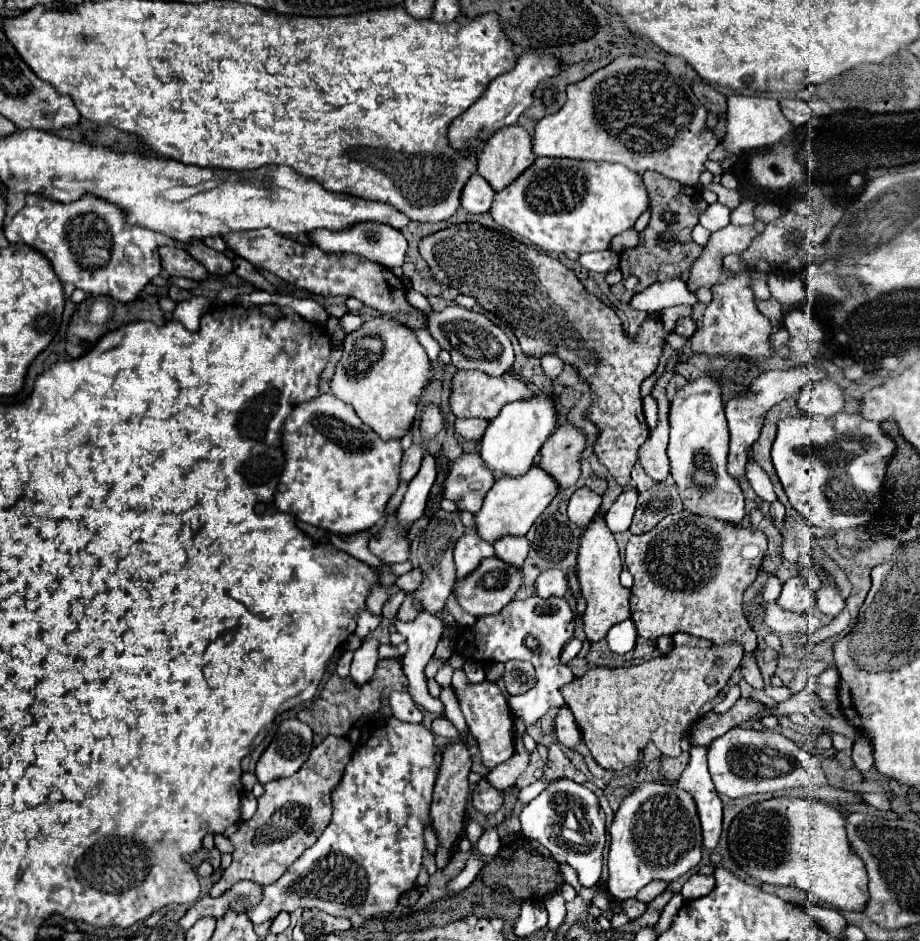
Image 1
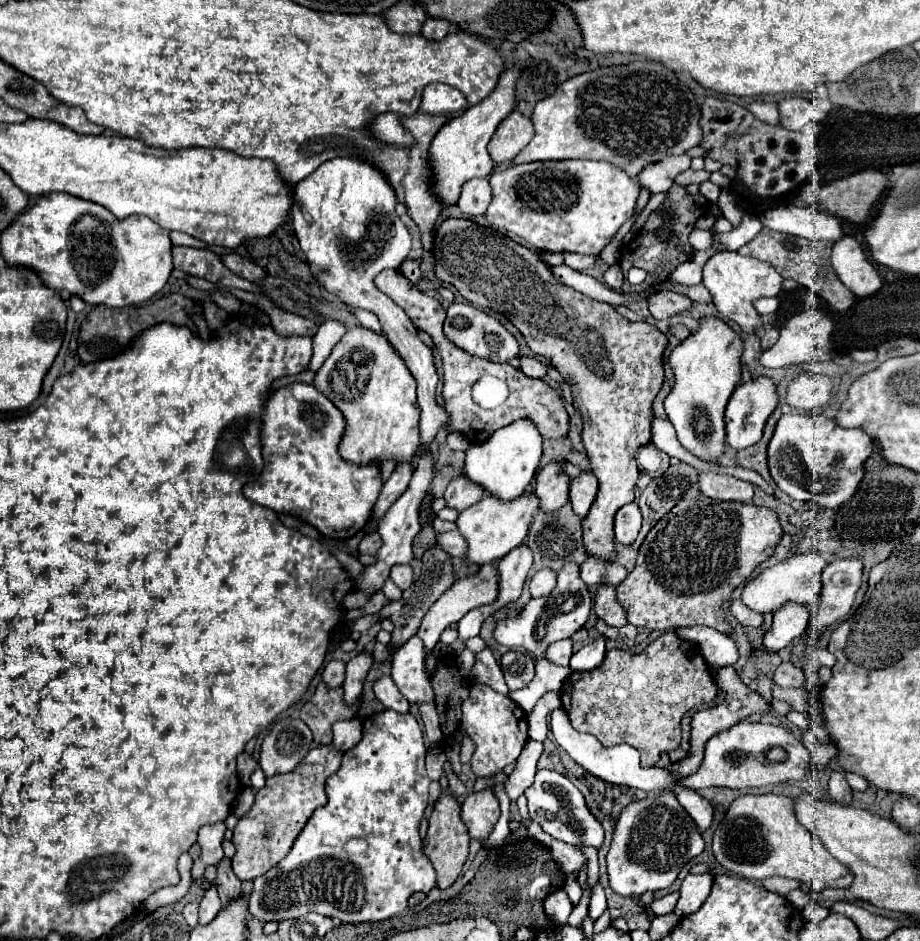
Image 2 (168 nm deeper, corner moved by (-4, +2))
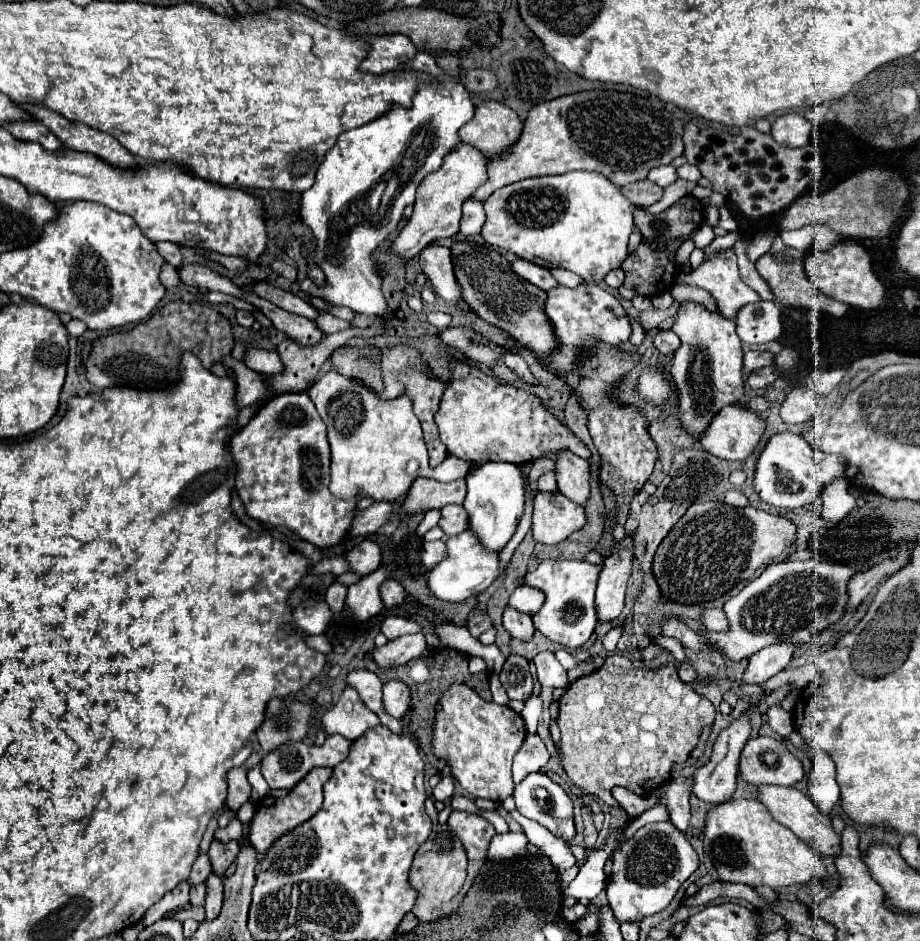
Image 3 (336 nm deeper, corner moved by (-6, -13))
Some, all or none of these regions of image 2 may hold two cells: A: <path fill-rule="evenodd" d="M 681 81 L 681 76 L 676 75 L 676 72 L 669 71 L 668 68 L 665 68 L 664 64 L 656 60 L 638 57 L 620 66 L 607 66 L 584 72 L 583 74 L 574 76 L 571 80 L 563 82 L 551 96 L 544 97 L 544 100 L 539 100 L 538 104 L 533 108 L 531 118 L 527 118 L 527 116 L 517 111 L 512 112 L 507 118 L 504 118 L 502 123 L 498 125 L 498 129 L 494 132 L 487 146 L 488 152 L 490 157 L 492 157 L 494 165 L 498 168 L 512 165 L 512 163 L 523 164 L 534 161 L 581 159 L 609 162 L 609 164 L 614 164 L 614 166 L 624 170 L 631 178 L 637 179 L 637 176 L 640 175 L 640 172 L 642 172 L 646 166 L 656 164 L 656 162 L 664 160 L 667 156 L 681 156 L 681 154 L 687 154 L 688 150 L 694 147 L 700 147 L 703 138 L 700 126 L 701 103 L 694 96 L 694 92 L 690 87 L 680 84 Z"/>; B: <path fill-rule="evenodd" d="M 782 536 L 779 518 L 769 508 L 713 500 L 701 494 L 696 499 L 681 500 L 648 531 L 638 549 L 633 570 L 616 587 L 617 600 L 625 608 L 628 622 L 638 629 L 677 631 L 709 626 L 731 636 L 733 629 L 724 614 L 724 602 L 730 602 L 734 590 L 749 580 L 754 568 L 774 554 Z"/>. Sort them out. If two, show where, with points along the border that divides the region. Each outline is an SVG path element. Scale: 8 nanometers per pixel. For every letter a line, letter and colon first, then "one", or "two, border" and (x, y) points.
A: two, border (531, 118), (530, 121), (534, 133), (528, 143), (514, 157), (513, 162)
B: one

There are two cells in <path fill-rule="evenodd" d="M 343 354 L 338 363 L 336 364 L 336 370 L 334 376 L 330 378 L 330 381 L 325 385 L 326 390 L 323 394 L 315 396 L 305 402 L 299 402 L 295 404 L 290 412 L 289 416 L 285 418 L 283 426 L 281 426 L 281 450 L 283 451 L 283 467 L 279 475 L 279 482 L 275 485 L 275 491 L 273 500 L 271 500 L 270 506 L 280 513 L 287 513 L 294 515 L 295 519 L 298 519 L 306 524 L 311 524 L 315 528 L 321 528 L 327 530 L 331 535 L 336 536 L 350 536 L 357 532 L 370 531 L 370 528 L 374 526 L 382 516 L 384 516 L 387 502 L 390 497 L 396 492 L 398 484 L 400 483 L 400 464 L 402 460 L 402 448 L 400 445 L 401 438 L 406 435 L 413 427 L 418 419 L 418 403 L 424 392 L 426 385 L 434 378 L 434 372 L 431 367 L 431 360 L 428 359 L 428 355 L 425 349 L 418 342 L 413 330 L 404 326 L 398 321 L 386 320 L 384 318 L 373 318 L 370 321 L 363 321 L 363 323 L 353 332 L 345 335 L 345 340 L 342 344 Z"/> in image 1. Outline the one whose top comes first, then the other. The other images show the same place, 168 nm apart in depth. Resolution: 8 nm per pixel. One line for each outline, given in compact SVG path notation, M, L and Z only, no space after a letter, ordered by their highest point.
M373 318L363 323L353 332L345 335L342 344L343 354L334 376L325 385L326 390L341 402L352 406L357 417L383 441L398 441L413 427L418 419L418 403L426 385L434 378L431 360L418 342L413 330L398 321Z
M324 390L323 394L295 404L281 426L281 450L283 467L279 482L275 485L270 506L280 513L294 515L306 524L327 530L331 535L350 536L370 531L382 516L387 502L400 483L402 460L401 440L383 441L369 426L361 422L352 406Z

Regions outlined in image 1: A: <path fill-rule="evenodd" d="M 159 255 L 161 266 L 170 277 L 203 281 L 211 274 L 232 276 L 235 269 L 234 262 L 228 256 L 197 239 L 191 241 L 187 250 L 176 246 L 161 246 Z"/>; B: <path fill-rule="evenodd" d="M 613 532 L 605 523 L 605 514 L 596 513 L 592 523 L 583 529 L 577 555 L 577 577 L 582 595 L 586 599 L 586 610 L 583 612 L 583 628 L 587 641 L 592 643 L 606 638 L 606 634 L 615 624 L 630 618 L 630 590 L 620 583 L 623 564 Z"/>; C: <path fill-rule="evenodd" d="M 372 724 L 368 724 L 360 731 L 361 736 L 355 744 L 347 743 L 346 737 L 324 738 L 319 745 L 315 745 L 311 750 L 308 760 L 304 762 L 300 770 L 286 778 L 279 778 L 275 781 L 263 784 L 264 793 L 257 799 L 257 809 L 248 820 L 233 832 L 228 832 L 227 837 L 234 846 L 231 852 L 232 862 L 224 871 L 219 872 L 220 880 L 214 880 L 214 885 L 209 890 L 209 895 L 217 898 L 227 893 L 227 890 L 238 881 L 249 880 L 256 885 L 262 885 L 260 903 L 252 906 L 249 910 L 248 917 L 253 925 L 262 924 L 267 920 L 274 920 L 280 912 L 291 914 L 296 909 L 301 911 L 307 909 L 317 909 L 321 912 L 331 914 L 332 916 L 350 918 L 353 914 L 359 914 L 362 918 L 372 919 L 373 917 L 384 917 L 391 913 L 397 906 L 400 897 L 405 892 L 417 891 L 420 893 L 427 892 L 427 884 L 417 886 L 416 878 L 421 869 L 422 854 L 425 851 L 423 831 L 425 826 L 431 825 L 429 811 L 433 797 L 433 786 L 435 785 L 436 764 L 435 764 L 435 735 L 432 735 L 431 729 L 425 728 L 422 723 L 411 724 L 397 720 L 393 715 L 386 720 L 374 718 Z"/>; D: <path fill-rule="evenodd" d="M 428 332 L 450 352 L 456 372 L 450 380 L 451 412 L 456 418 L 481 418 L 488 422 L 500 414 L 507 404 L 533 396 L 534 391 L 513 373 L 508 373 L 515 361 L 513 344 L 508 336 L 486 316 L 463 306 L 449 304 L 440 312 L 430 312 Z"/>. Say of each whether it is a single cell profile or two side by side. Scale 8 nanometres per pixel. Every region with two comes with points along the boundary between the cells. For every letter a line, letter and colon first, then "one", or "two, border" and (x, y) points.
A: two, border (187, 250), (199, 261), (211, 273)
B: one
C: two, border (355, 745), (341, 777), (329, 794), (330, 821), (315, 841), (278, 877), (262, 887)
D: two, border (456, 369), (479, 369), (493, 376), (500, 375), (505, 371), (507, 372)

